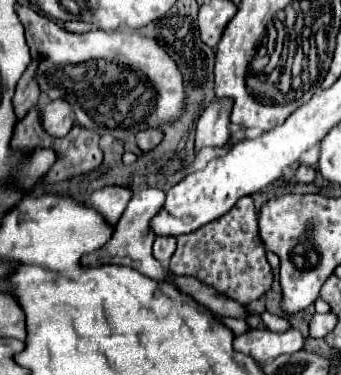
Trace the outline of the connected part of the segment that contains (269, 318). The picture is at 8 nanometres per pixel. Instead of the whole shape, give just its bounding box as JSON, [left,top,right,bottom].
[260,312,290,332]

